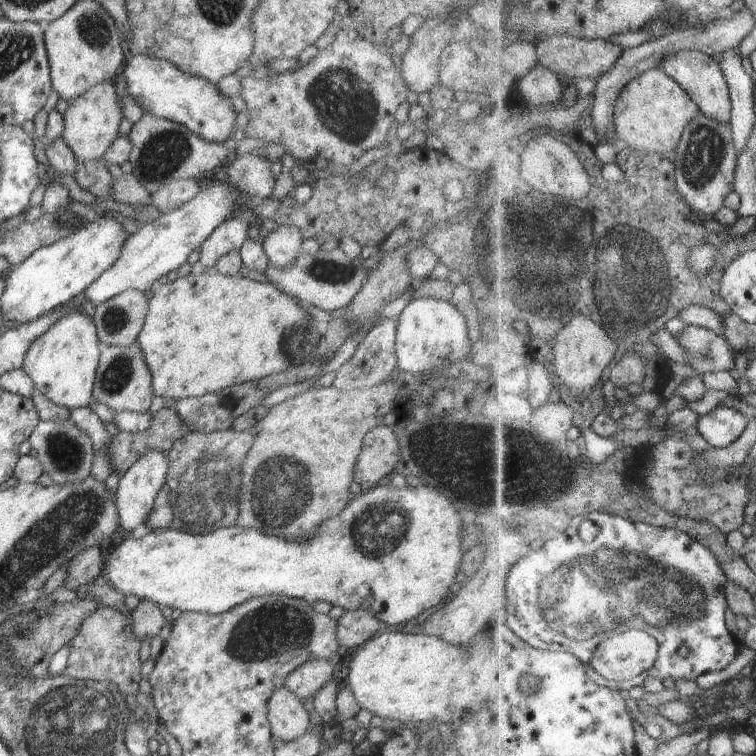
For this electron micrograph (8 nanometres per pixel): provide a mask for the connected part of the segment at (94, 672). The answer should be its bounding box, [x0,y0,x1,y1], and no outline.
[64,606,142,699]

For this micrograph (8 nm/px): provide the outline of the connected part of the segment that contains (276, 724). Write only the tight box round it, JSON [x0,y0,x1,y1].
[267,684,311,742]

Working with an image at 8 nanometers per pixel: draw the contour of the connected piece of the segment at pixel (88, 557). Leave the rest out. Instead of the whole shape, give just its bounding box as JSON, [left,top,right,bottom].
[65,545,105,590]

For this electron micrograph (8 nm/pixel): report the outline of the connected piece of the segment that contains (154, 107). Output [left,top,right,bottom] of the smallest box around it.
[122,54,237,145]

